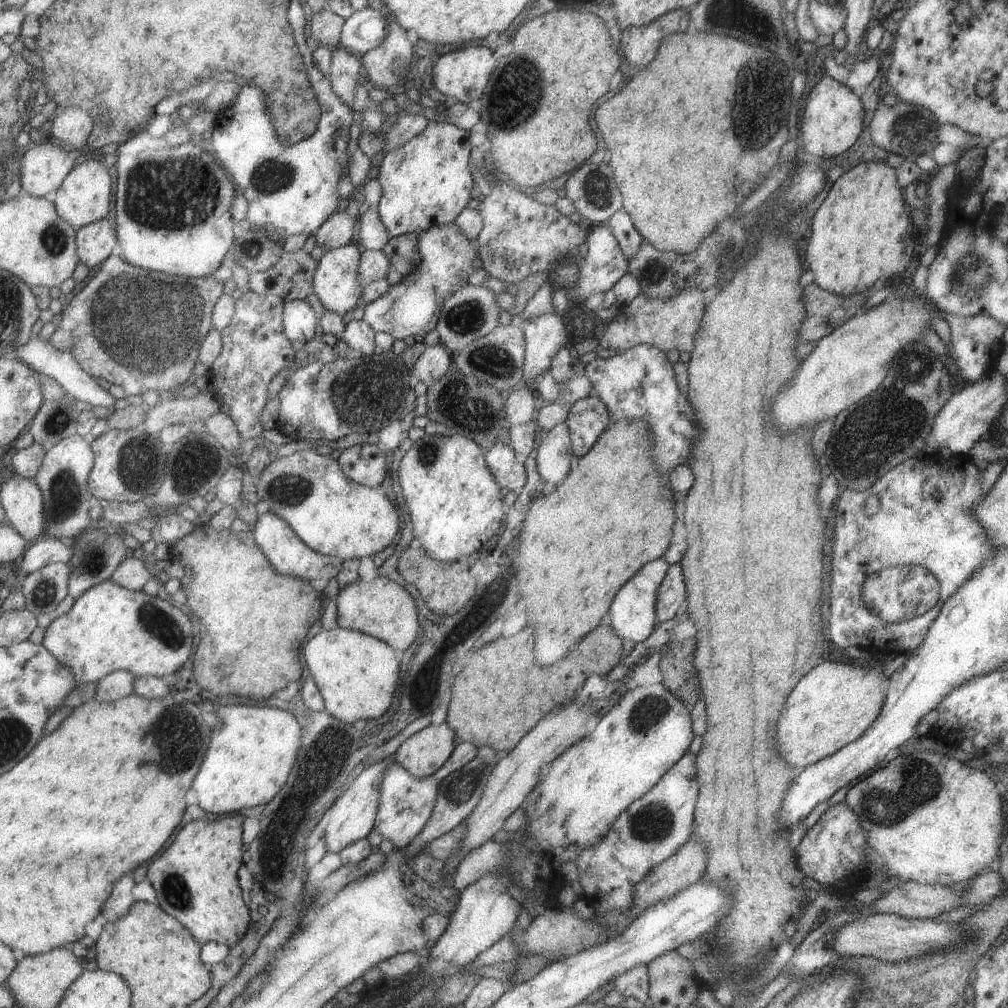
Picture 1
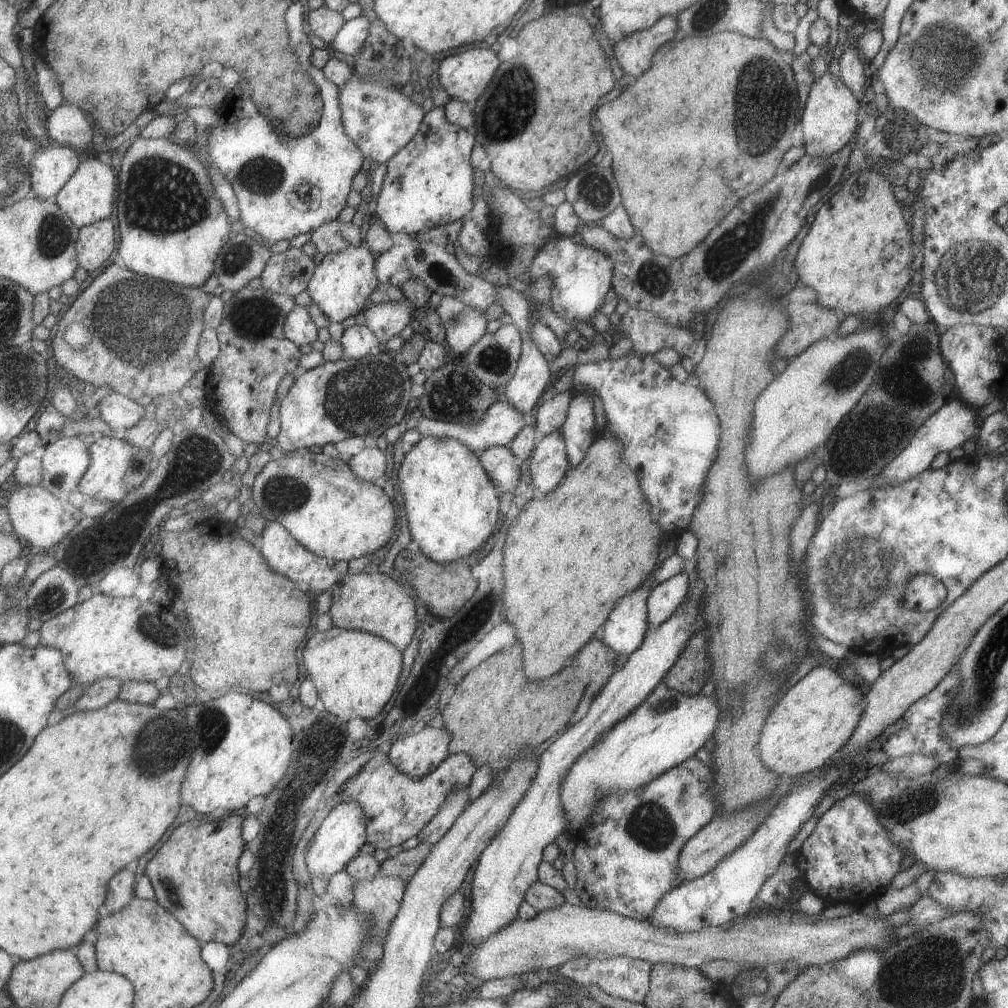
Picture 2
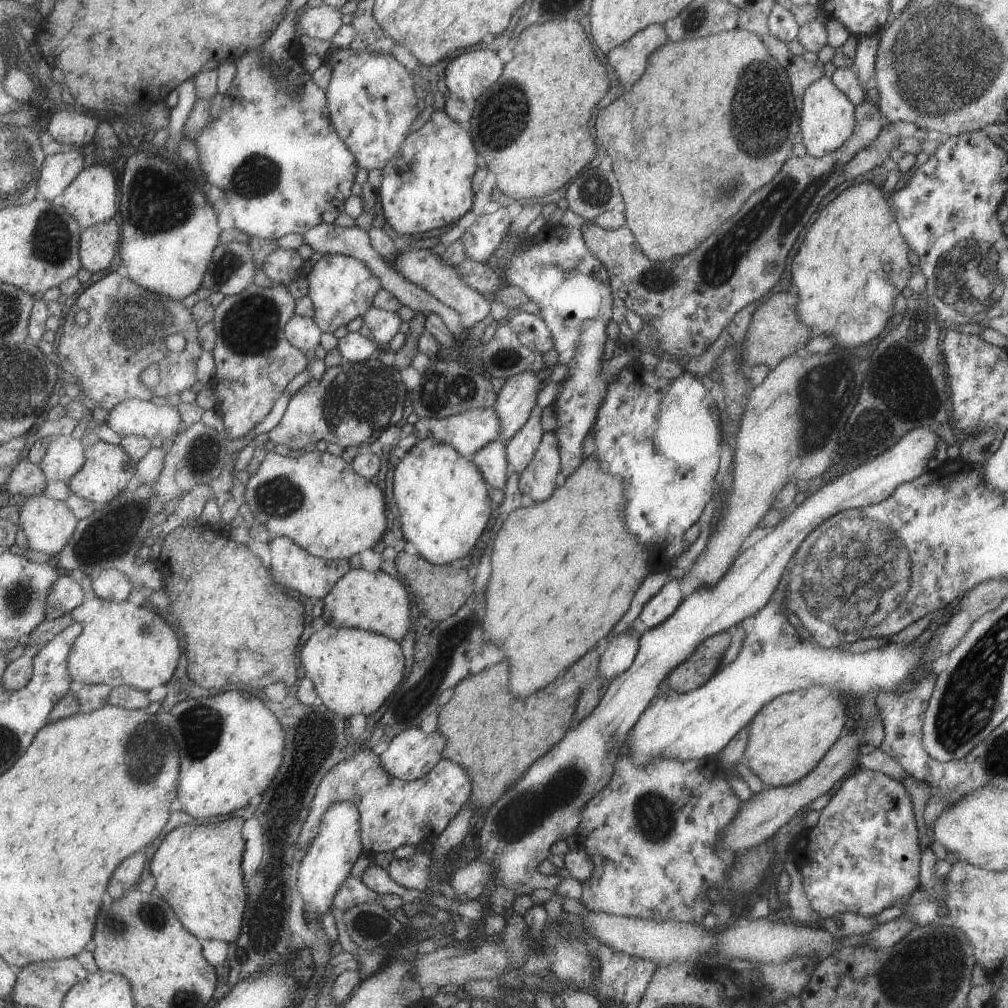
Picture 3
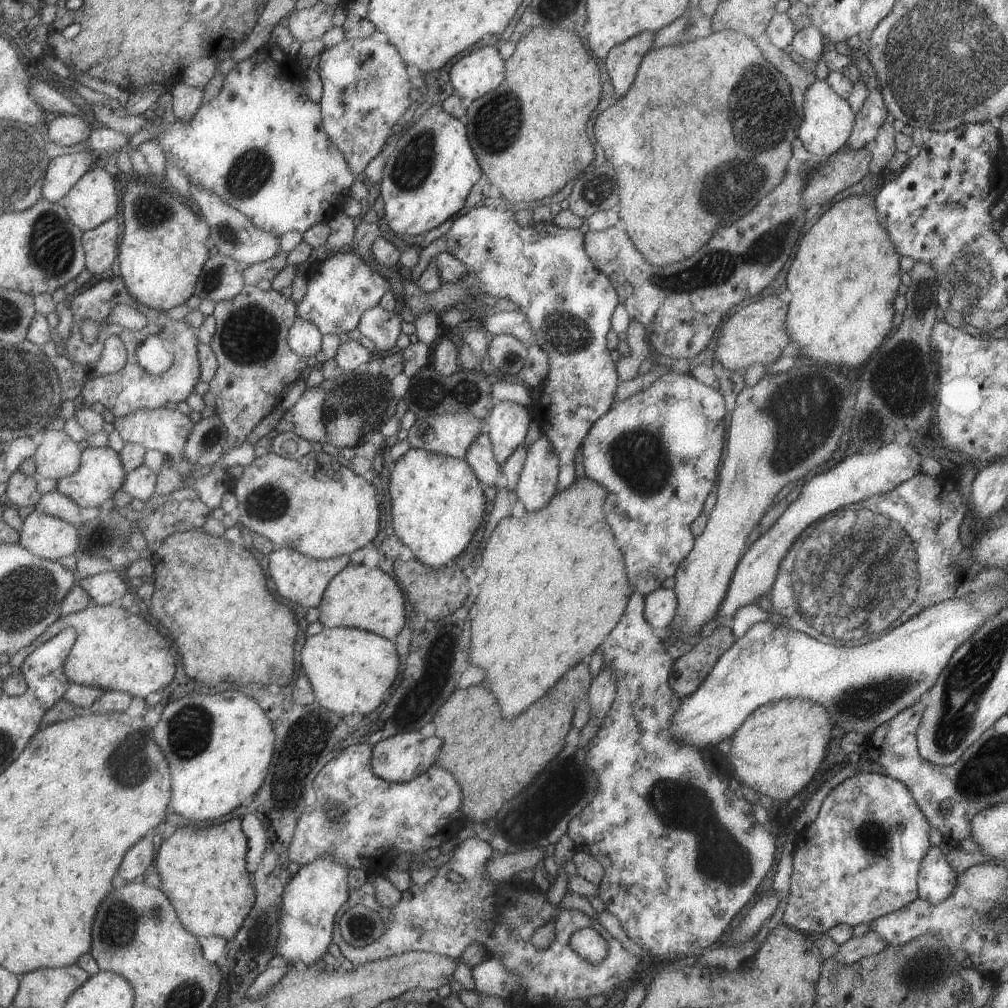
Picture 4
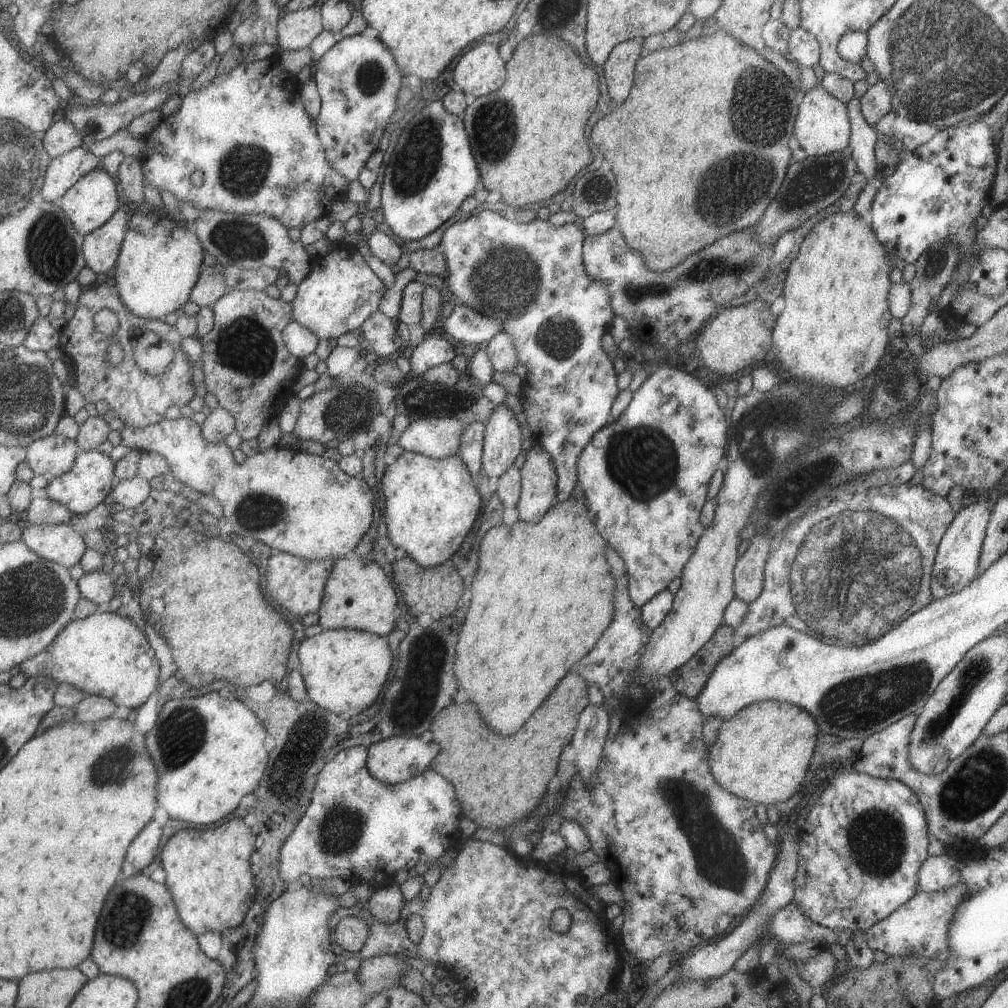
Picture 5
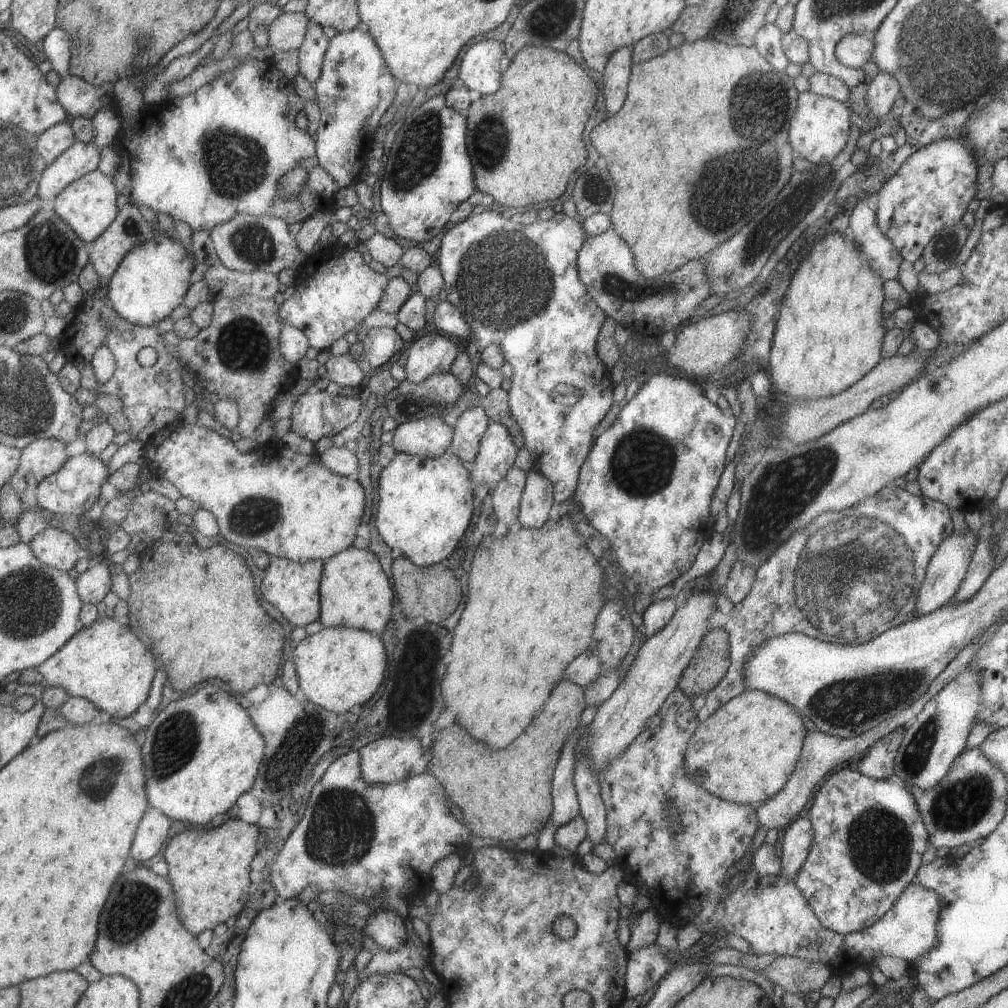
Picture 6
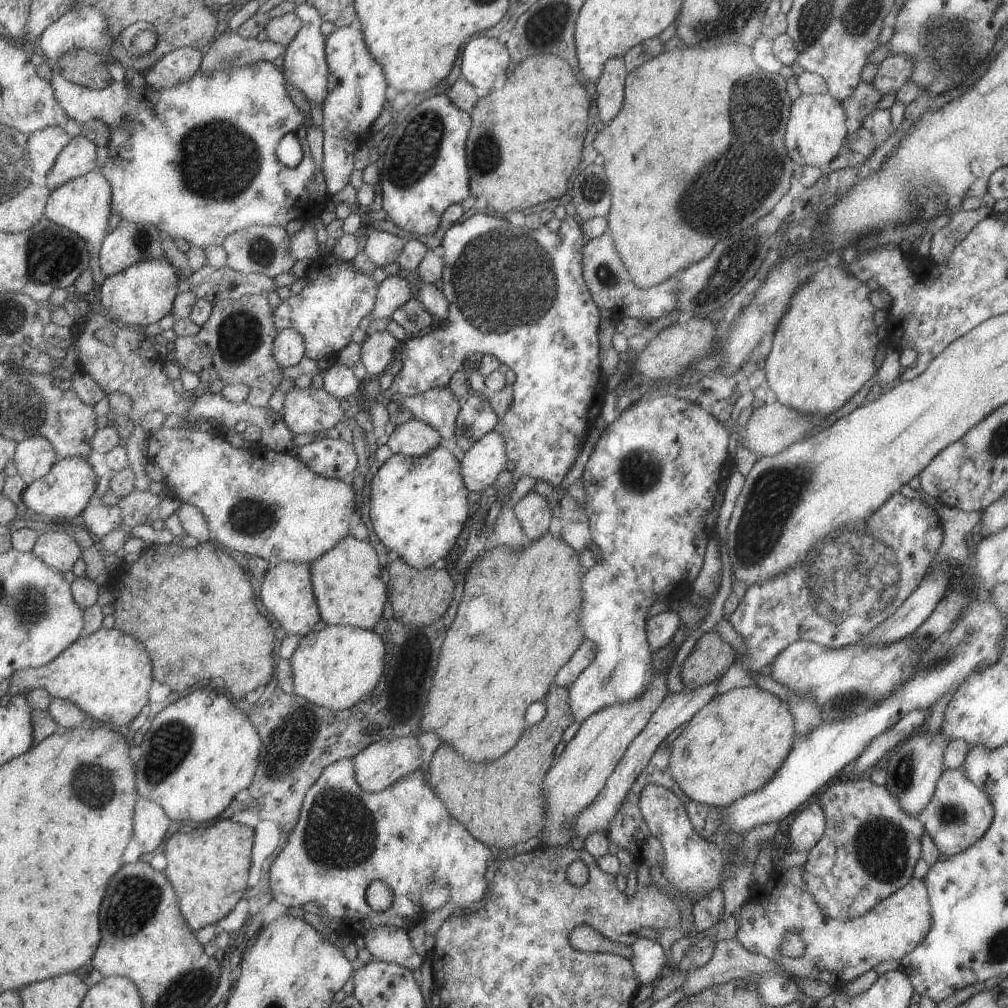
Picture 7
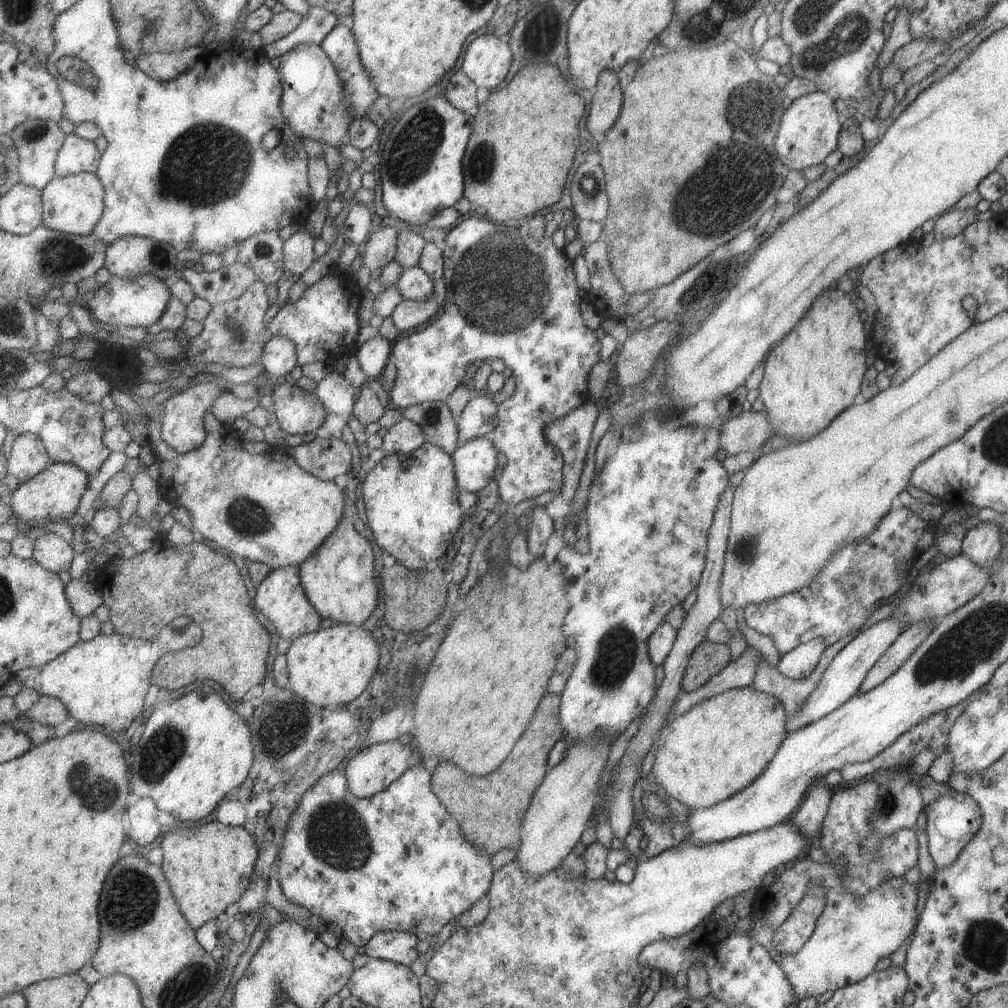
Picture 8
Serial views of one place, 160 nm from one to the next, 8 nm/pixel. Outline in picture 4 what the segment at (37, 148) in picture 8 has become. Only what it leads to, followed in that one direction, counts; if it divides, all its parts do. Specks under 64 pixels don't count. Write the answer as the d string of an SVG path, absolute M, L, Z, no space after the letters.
M71 114L57 116L48 124L47 129L48 140L59 147L88 142L94 132L85 118Z

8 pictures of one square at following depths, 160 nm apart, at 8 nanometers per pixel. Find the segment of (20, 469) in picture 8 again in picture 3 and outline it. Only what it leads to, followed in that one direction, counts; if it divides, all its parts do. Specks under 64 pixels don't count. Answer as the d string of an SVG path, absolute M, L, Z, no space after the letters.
M59 435L51 439L40 465L49 480L60 480L68 485L85 466L86 460L86 447L81 439Z

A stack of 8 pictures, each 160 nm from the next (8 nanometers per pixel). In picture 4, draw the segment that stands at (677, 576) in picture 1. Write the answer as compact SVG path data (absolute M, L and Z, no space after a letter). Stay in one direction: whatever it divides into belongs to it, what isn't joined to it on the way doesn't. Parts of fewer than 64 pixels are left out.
M661 587L644 596L644 617L651 628L667 628L676 616L676 592Z

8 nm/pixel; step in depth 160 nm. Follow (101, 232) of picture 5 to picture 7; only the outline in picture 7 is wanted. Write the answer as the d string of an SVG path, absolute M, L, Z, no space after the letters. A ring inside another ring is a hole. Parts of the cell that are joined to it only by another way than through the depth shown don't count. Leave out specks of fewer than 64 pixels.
M75 6L43 32L36 46L47 57L57 99L70 119L83 124L103 120L111 128L109 155L100 170L112 183L112 213L119 216L121 221L101 248L102 274L120 274L137 262L147 262L149 258L167 259L161 246L161 232L172 239L181 238L193 247L207 250L209 246L224 246L231 234L257 224L287 227L293 220L303 219L307 222L319 216L325 206L333 201L324 170L319 171L313 160L308 128L305 126L307 116L291 100L287 90L288 80L273 62L253 62L213 74L203 74L200 69L189 82L165 90L155 90L148 85L135 88L127 82L127 68L115 60L114 44L117 40L109 30L109 20L97 6ZM81 48L92 50L101 58L101 68L111 74L109 87L91 89L63 76L60 60L68 52ZM291 132L299 136L304 149L303 162L293 169L283 166L276 152L281 140Z

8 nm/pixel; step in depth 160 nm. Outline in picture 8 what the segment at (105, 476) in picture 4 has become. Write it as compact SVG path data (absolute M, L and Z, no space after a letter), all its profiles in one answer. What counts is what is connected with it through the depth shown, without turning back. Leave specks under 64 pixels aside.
M52 462L36 478L22 483L9 503L14 512L14 521L31 523L47 523L51 518L62 518L65 521L77 520L77 508L83 500L83 494L89 489L89 473L75 464Z

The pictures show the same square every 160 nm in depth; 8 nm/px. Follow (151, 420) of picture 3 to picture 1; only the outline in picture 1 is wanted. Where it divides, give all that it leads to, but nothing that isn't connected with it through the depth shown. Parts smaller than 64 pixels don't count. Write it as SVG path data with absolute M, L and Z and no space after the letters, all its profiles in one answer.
M38 335L33 336L31 341L21 345L13 354L37 373L47 374L58 380L62 384L62 387L65 388L67 394L73 396L76 400L89 402L93 406L114 408L114 412L116 411L115 402L117 400L115 396L105 390L105 388L101 388L96 379L82 369L82 366L71 351L58 349L50 341L50 338L46 340Z

